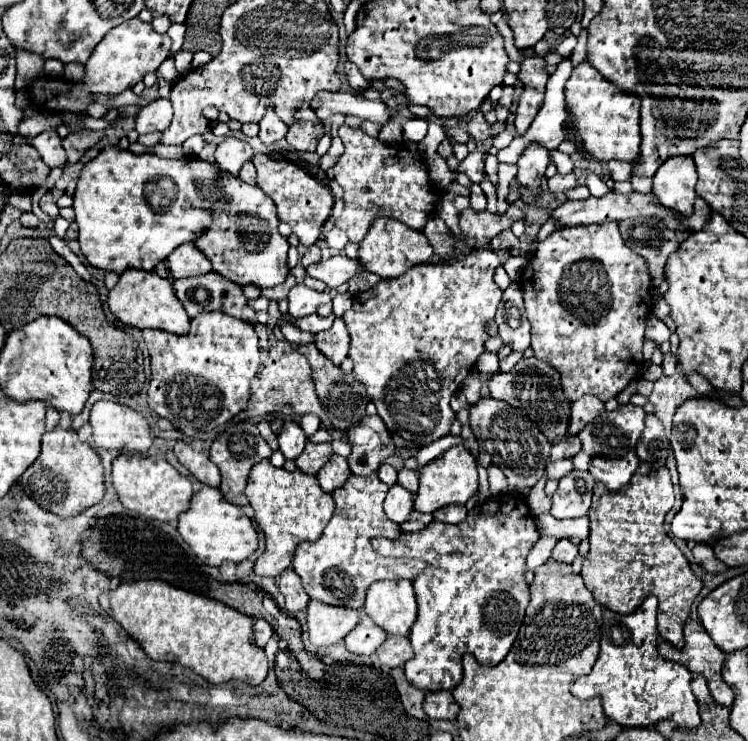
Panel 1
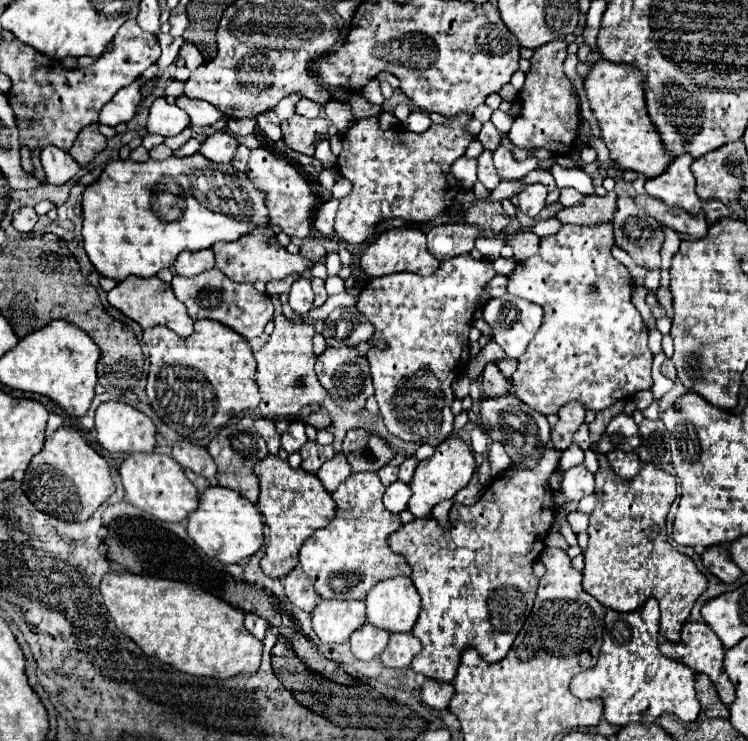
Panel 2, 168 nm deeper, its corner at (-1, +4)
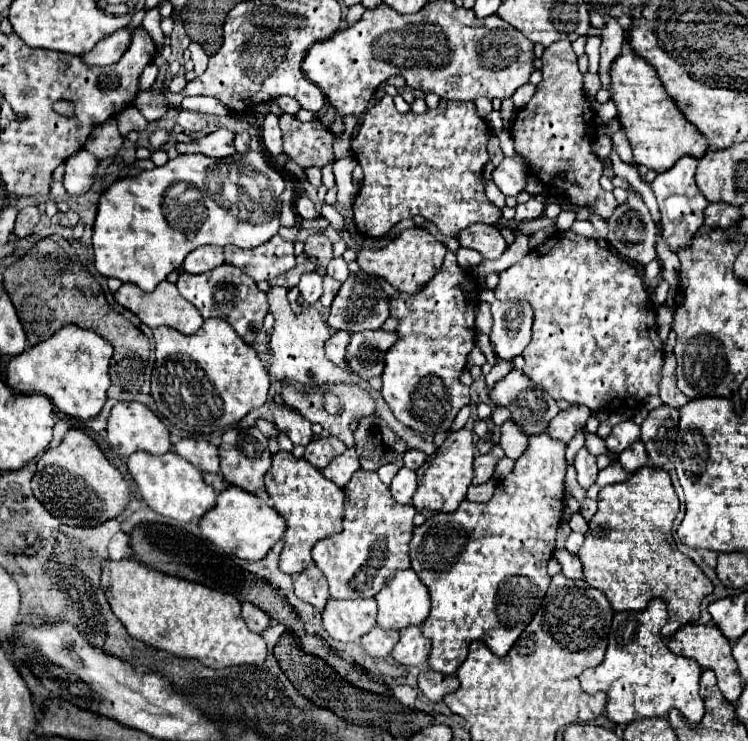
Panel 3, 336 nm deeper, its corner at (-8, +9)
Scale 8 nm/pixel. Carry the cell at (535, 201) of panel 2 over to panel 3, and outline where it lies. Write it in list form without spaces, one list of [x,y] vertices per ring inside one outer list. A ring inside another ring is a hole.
[[[531,197],[527,203],[517,205],[515,211],[517,211],[517,213],[515,213],[515,221],[519,221],[519,223],[531,223],[531,221],[535,221],[535,219],[541,217],[541,213],[543,213],[543,203],[539,203],[537,199]]]

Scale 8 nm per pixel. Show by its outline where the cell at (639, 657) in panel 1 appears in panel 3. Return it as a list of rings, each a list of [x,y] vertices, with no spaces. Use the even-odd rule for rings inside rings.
[[[651,599],[643,611],[615,613],[609,645],[601,665],[585,669],[579,675],[585,693],[607,693],[605,715],[613,723],[631,723],[643,717],[665,717],[671,709],[679,709],[691,723],[699,723],[705,705],[699,695],[701,667],[697,661],[675,655],[663,643],[659,631],[667,623],[667,607],[663,599]]]

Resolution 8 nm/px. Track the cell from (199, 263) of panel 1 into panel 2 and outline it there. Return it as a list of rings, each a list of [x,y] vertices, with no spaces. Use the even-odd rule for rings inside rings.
[[[210,248],[196,250],[196,252],[186,250],[174,262],[174,272],[178,276],[196,276],[196,274],[202,274],[204,270],[210,270],[210,268],[214,268],[214,252]]]

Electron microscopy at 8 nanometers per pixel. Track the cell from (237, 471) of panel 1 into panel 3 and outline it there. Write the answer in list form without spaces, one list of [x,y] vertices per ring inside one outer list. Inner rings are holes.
[[[235,427],[235,429],[225,431],[221,445],[219,445],[219,453],[221,453],[221,473],[231,485],[241,487],[243,491],[259,499],[265,499],[265,501],[269,499],[263,479],[271,465],[271,453],[267,449],[267,437],[257,427],[251,427],[251,429]]]

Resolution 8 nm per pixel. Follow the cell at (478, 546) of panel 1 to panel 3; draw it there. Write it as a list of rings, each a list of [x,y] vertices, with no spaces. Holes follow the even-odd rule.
[[[545,433],[531,437],[527,451],[515,461],[515,469],[497,483],[491,501],[471,503],[465,499],[457,511],[433,515],[423,525],[415,527],[409,543],[409,557],[411,569],[419,575],[431,595],[431,613],[421,625],[423,635],[433,643],[427,661],[431,669],[455,675],[467,657],[471,641],[483,641],[499,657],[507,655],[537,613],[551,581],[547,561],[555,551],[555,533],[563,511],[563,479],[567,469],[565,447],[567,445]]]

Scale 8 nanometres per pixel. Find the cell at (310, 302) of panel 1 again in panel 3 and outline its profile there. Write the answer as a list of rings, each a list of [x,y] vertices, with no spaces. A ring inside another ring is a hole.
[[[313,271],[313,273],[305,273],[305,275],[301,277],[297,289],[299,289],[301,299],[303,299],[305,303],[315,303],[315,301],[319,301],[319,297],[323,295],[321,281],[323,281],[323,277],[321,277],[317,271]]]

